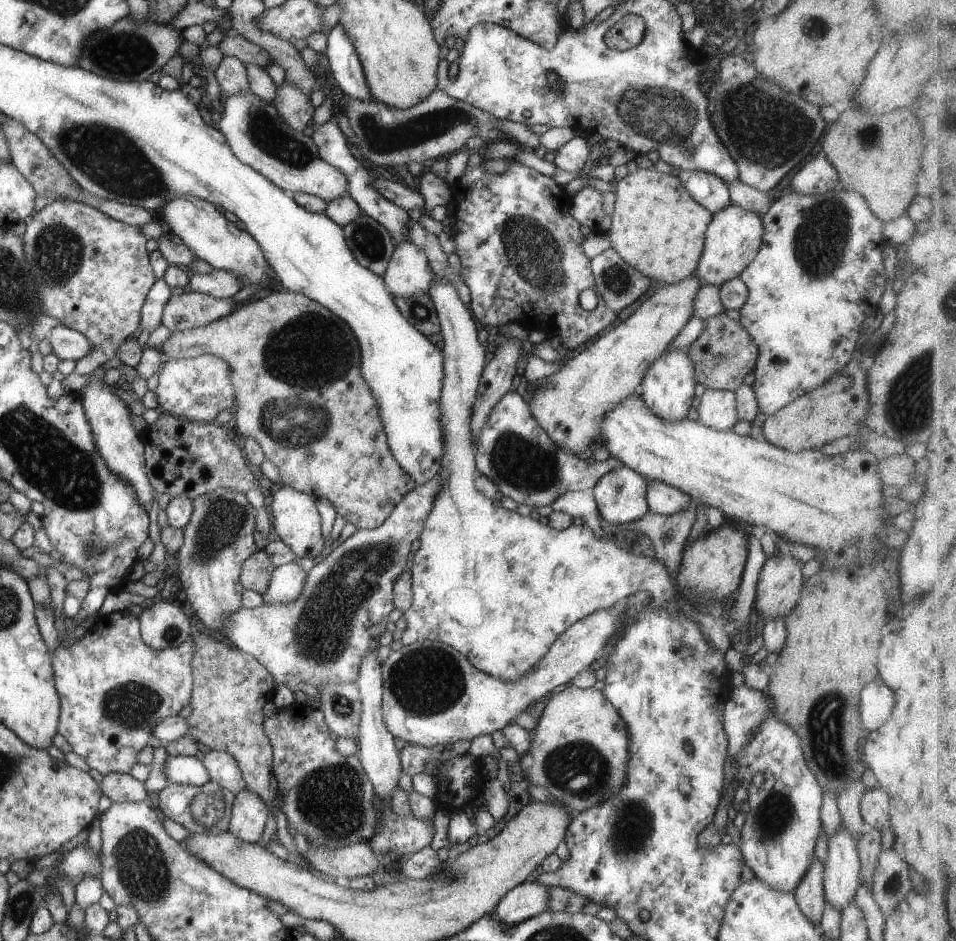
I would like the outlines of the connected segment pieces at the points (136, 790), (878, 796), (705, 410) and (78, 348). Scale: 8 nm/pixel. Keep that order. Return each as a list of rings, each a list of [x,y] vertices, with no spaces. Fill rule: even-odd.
[[[110,773],[104,775],[101,785],[103,795],[108,796],[112,803],[133,803],[143,801],[148,793],[144,783],[130,774]]]
[[[867,788],[861,795],[859,805],[865,824],[880,830],[889,825],[890,798],[884,788]]]
[[[707,389],[701,396],[697,408],[698,421],[706,427],[732,430],[737,420],[735,391],[724,389]]]
[[[64,325],[52,328],[46,337],[61,360],[80,360],[91,349],[83,334]]]

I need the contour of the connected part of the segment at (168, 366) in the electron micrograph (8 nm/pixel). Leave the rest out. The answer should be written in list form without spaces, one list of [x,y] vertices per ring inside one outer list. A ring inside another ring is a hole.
[[[203,354],[197,357],[166,358],[158,370],[156,396],[161,412],[184,417],[198,423],[212,423],[223,410],[235,408],[235,386],[231,366],[218,355]]]

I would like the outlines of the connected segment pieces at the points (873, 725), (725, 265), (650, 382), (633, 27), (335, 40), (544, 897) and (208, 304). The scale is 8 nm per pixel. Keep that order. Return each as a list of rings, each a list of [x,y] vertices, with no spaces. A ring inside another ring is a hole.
[[[880,678],[870,682],[860,692],[860,716],[862,716],[862,729],[876,730],[888,722],[892,708],[894,708],[894,694]]]
[[[728,205],[713,214],[713,219],[705,232],[705,245],[697,262],[693,276],[701,286],[722,285],[726,281],[739,277],[752,262],[762,244],[764,232],[762,216],[736,205]]]
[[[686,349],[678,351],[666,350],[662,356],[647,368],[640,384],[643,404],[657,416],[670,422],[678,422],[687,417],[692,408],[692,399],[695,397],[697,379],[695,366],[687,355]]]
[[[621,15],[620,20],[605,32],[605,43],[623,51],[640,44],[644,36],[645,20],[640,15]]]
[[[337,23],[327,33],[325,54],[329,60],[330,72],[346,96],[361,101],[374,99],[358,53],[342,23]]]
[[[534,877],[509,890],[494,909],[494,915],[503,925],[524,922],[549,908],[548,886],[534,881]]]
[[[184,291],[165,302],[161,324],[172,333],[201,327],[234,312],[236,303],[232,298],[219,299],[201,292]]]

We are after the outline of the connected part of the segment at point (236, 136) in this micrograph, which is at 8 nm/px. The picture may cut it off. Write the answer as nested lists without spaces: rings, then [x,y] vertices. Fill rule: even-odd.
[[[251,90],[222,99],[220,131],[227,138],[236,158],[268,177],[285,192],[306,193],[331,200],[348,197],[348,179],[319,154],[312,137],[290,128],[280,118],[274,104],[260,100]]]

